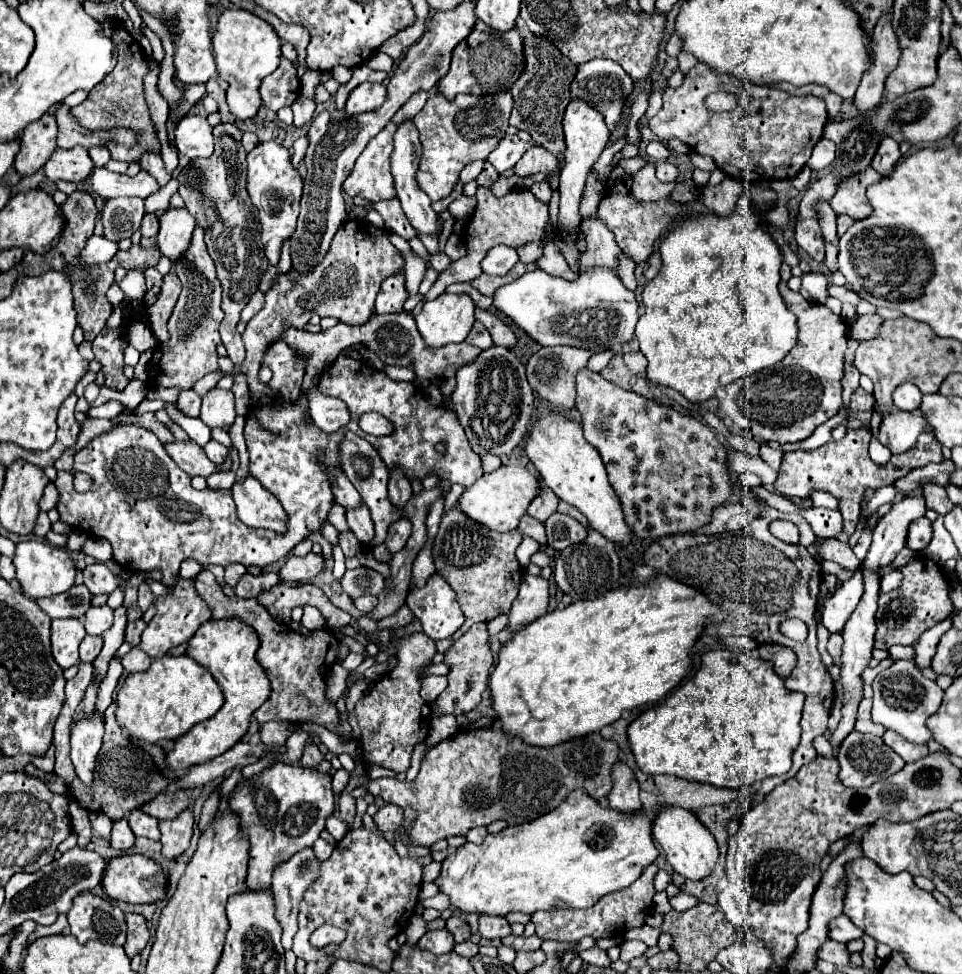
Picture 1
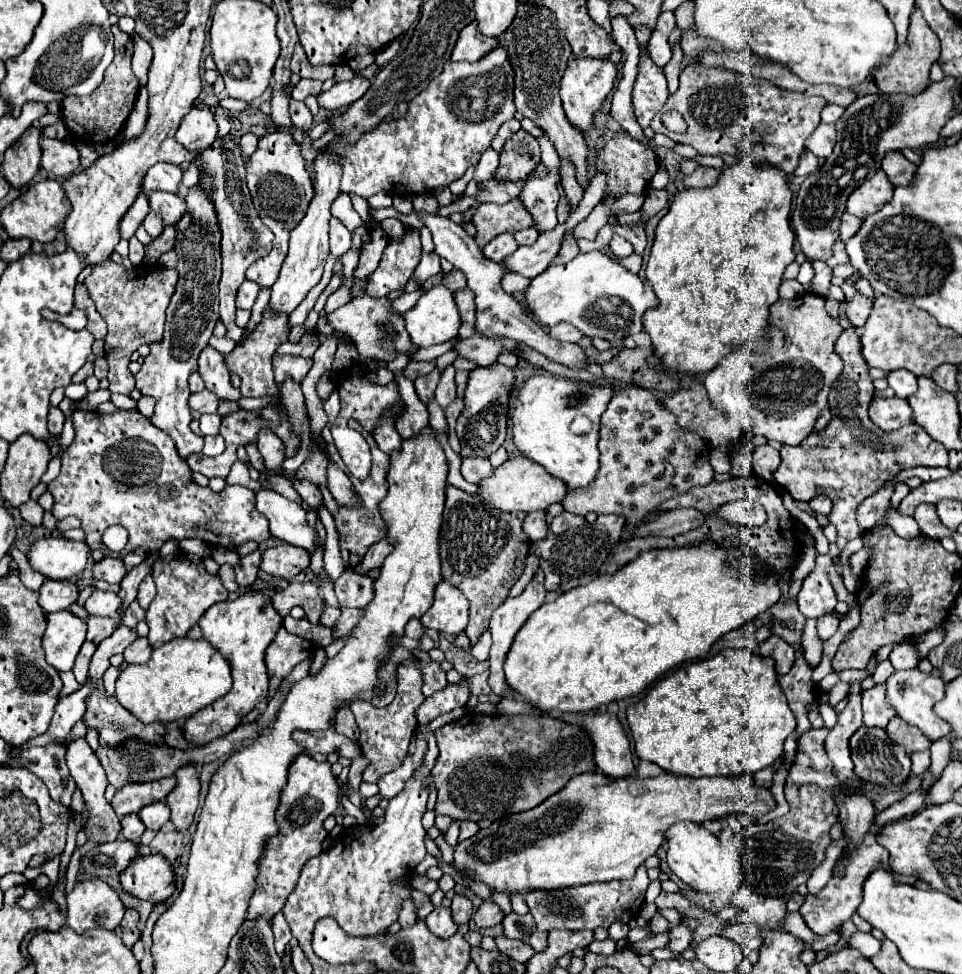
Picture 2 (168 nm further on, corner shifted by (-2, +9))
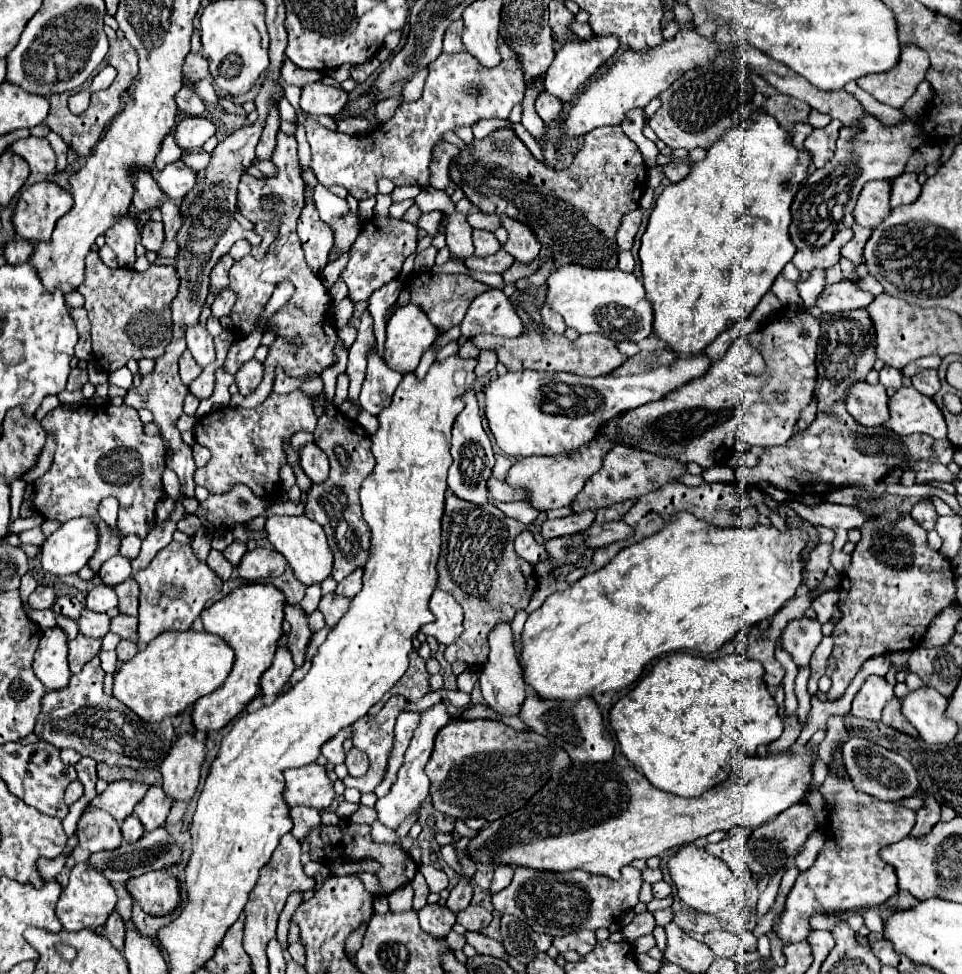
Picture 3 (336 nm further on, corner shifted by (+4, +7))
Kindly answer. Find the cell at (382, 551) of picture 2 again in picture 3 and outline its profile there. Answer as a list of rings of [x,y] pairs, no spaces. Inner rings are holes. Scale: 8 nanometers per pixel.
[[[361,569],[361,571],[353,571],[351,575],[347,575],[347,579],[343,579],[343,581],[337,585],[335,593],[353,599],[353,597],[357,595],[357,591],[361,589],[361,575],[363,575],[363,569]]]

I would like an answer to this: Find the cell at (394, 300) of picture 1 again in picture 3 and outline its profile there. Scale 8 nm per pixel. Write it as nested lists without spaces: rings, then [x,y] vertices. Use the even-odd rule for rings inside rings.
[[[373,217],[363,223],[363,229],[349,251],[349,263],[341,273],[341,279],[349,287],[349,297],[353,301],[365,301],[373,291],[381,289],[385,283],[401,273],[405,259],[417,251],[417,227],[403,219]]]

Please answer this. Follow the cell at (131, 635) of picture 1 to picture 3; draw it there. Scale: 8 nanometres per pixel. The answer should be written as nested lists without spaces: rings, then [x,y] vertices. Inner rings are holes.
[[[93,657],[79,675],[69,679],[63,691],[47,693],[41,701],[41,713],[37,715],[33,733],[39,741],[59,749],[75,749],[97,763],[131,769],[157,767],[173,745],[175,731],[171,719],[165,717],[161,723],[149,723],[139,719],[131,709],[109,709],[109,695],[103,693],[103,677],[105,673],[99,665],[99,657]]]

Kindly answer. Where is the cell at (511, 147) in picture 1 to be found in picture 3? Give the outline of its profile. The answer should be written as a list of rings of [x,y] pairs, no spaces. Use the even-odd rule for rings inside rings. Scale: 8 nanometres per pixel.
[[[481,119],[471,129],[473,129],[475,139],[483,139],[483,137],[487,137],[491,131],[495,131],[499,127],[511,127],[511,123],[509,121],[501,121],[501,119],[485,119],[485,121]]]

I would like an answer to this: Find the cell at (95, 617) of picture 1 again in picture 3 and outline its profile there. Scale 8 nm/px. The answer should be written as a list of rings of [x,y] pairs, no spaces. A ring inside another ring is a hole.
[[[97,585],[95,589],[91,589],[87,593],[87,609],[97,611],[97,613],[105,613],[105,611],[109,611],[113,607],[117,607],[115,589],[111,589],[107,585]]]

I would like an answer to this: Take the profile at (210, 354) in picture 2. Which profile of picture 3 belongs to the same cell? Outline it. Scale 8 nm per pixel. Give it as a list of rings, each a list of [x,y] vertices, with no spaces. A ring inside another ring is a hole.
[[[201,323],[185,327],[185,341],[187,341],[187,349],[201,367],[207,367],[209,363],[215,361],[213,335]]]

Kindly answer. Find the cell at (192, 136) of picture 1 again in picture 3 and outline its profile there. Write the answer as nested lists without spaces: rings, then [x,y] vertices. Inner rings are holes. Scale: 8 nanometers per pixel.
[[[185,117],[175,131],[177,145],[185,151],[201,147],[213,135],[215,135],[215,125],[205,117]]]

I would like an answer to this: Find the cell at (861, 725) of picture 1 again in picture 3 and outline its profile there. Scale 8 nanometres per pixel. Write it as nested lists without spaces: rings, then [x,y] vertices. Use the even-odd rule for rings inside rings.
[[[871,675],[865,679],[863,687],[857,691],[853,699],[851,713],[861,719],[881,721],[881,711],[889,699],[893,699],[893,685],[889,685],[883,677]]]

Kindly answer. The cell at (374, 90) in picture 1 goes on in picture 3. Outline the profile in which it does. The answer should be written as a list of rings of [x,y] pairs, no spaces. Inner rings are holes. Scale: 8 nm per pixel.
[[[321,81],[309,83],[301,89],[301,109],[309,115],[335,117],[347,105],[347,93],[335,87],[323,85]]]

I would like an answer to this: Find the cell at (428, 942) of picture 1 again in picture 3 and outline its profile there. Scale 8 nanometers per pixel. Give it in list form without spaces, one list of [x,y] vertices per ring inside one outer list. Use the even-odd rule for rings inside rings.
[[[425,905],[419,911],[419,923],[421,929],[433,937],[445,937],[453,923],[455,923],[455,913],[451,913],[445,905]]]

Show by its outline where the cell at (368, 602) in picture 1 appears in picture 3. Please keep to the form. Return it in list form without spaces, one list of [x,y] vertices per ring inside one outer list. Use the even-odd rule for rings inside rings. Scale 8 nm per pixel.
[[[329,593],[321,599],[319,603],[319,611],[323,613],[325,617],[325,625],[327,627],[335,627],[339,623],[339,619],[343,617],[343,613],[347,613],[347,607],[349,607],[351,599],[343,599],[335,593]]]

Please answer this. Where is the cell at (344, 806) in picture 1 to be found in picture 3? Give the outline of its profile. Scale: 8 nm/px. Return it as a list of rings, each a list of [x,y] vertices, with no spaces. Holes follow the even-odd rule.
[[[353,747],[353,749],[347,753],[345,765],[347,765],[347,769],[349,769],[349,775],[361,777],[361,775],[365,775],[367,769],[369,769],[369,757],[367,757],[361,749]]]

